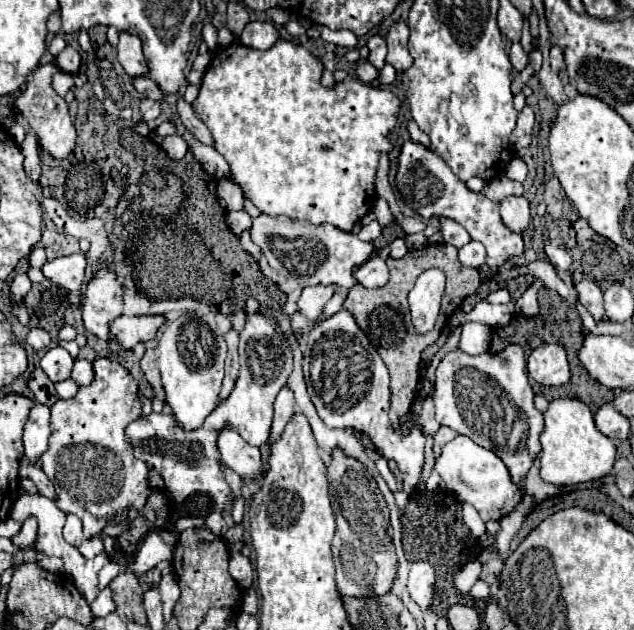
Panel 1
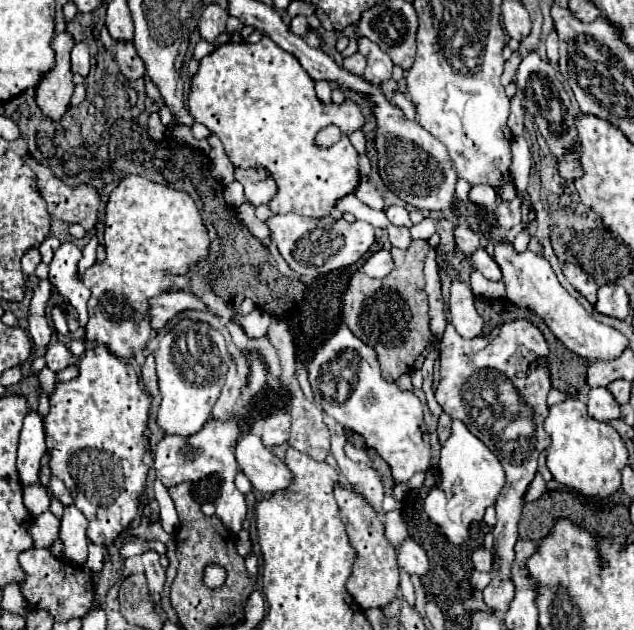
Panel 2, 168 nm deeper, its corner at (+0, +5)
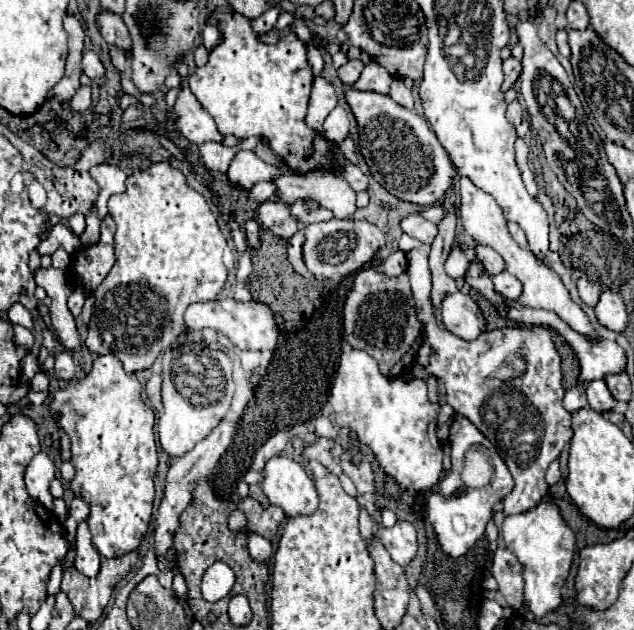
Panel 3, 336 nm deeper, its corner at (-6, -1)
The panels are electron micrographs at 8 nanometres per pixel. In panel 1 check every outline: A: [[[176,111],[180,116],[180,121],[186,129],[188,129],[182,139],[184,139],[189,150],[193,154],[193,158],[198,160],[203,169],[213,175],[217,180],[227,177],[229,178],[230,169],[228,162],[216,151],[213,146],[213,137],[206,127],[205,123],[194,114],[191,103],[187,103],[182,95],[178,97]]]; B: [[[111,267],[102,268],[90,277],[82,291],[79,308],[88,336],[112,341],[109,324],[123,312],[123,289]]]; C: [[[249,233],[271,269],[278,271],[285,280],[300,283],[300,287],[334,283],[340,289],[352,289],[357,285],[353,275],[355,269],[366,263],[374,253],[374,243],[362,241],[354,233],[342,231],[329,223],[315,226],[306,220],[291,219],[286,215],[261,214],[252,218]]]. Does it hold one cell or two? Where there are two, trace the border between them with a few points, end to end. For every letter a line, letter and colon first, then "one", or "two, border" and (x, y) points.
A: two, border (187, 131), (189, 130), (201, 142), (212, 146)
B: one
C: one

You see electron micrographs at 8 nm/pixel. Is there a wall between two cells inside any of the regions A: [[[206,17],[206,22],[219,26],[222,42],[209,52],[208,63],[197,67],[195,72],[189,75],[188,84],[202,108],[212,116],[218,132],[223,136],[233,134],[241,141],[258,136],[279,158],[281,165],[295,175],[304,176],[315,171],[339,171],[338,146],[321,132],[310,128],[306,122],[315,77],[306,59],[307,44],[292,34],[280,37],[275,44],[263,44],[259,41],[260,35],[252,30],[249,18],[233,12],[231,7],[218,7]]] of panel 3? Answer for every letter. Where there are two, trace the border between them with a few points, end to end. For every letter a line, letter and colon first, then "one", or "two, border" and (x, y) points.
A: one

